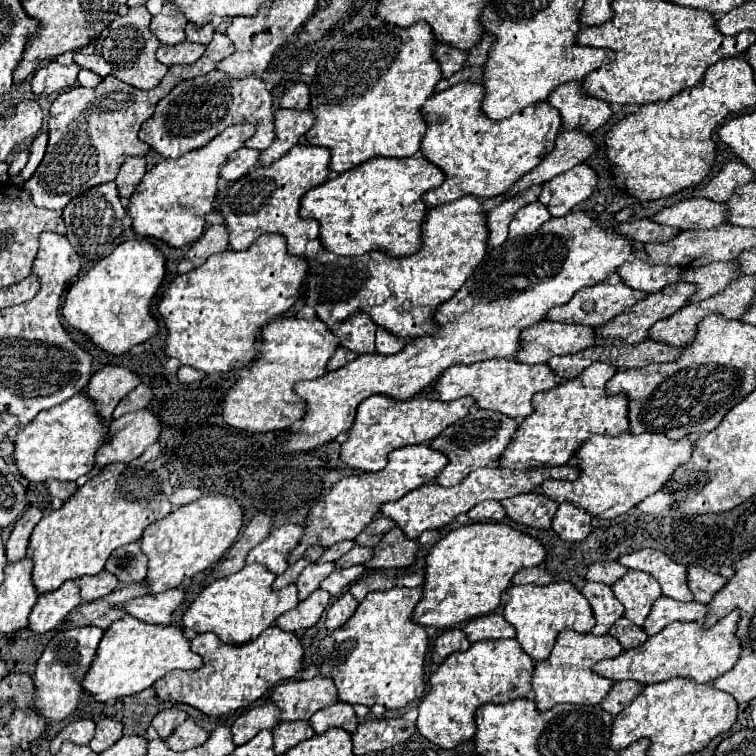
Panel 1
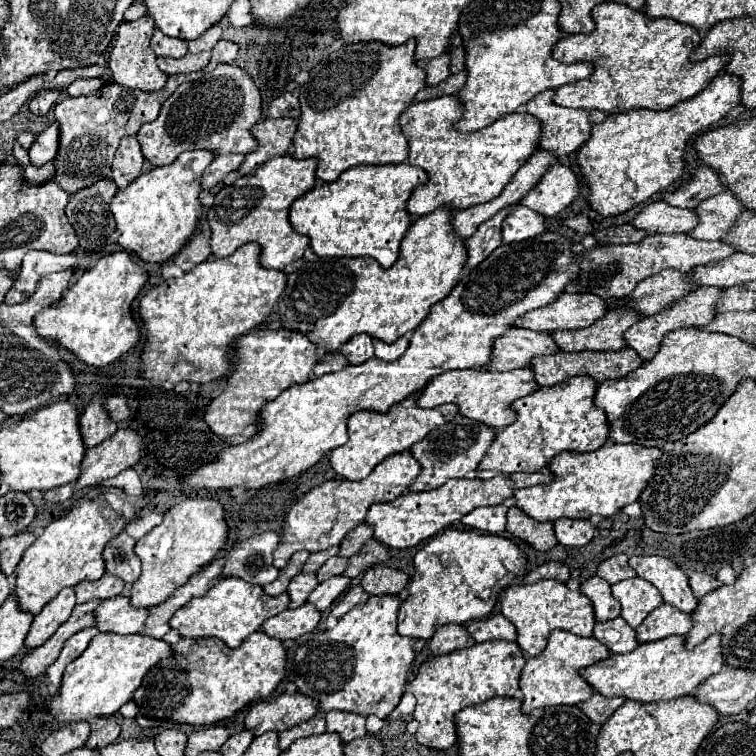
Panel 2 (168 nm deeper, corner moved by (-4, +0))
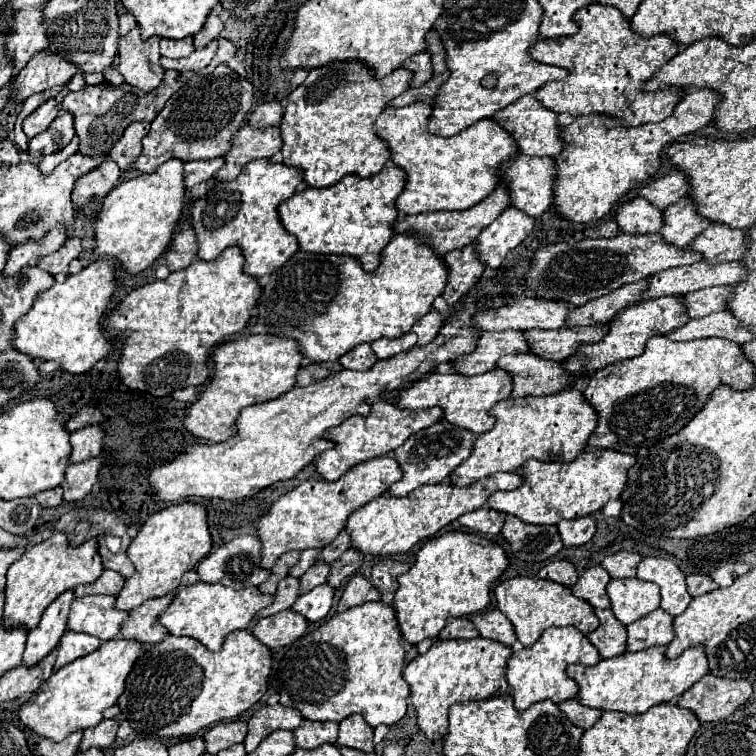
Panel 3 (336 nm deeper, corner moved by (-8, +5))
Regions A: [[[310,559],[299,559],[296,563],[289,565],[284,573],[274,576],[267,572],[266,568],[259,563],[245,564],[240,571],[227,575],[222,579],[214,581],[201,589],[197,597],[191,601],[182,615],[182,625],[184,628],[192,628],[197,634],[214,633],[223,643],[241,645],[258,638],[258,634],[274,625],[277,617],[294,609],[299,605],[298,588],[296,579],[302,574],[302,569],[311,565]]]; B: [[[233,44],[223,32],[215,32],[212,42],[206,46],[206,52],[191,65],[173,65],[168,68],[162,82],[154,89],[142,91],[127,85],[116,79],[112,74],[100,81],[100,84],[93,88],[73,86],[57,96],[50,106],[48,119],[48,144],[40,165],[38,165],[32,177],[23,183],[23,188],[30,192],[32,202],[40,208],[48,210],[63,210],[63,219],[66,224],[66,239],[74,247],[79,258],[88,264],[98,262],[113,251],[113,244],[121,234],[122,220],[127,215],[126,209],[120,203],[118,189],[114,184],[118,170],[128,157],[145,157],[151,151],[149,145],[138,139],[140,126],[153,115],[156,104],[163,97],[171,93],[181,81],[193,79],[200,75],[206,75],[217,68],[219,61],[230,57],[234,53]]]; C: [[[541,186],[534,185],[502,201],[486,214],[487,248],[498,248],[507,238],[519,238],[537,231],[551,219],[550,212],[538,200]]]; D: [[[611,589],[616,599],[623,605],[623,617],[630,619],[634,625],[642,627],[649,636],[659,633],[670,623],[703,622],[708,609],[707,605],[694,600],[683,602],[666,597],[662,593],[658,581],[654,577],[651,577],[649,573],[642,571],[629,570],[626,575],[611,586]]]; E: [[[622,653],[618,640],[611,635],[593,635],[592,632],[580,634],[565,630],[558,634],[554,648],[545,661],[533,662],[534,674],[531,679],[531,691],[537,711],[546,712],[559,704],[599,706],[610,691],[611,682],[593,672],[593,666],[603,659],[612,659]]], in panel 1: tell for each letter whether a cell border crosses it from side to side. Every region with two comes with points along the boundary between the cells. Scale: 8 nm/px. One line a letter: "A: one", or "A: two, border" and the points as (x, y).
A: two, border (276, 576), (271, 583), (274, 589), (282, 588), (290, 583), (294, 584)
B: two, border (112, 182), (97, 184), (82, 191), (63, 210)
C: two, border (536, 201), (522, 206), (513, 215), (508, 224), (509, 237)
D: two, border (663, 594), (651, 605), (651, 609), (641, 626)
E: one

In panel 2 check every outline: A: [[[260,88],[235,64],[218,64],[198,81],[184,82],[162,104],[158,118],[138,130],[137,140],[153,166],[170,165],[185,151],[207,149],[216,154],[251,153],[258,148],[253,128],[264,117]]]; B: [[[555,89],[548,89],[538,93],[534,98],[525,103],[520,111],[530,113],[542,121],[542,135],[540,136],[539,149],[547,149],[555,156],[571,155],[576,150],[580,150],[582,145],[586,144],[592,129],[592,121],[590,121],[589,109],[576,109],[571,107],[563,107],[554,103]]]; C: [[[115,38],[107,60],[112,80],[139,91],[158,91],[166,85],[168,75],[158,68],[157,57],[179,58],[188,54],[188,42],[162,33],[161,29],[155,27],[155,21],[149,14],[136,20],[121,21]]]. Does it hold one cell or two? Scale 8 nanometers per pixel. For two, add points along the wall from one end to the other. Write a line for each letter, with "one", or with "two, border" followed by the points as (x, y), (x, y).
A: one
B: one
C: two, border (154, 25), (150, 46), (157, 56)

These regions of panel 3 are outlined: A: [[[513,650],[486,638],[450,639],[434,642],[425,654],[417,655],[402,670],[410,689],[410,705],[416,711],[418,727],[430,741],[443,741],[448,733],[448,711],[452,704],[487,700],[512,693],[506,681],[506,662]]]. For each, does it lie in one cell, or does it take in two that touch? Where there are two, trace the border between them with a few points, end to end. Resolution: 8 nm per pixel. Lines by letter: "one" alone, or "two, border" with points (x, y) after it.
A: one

